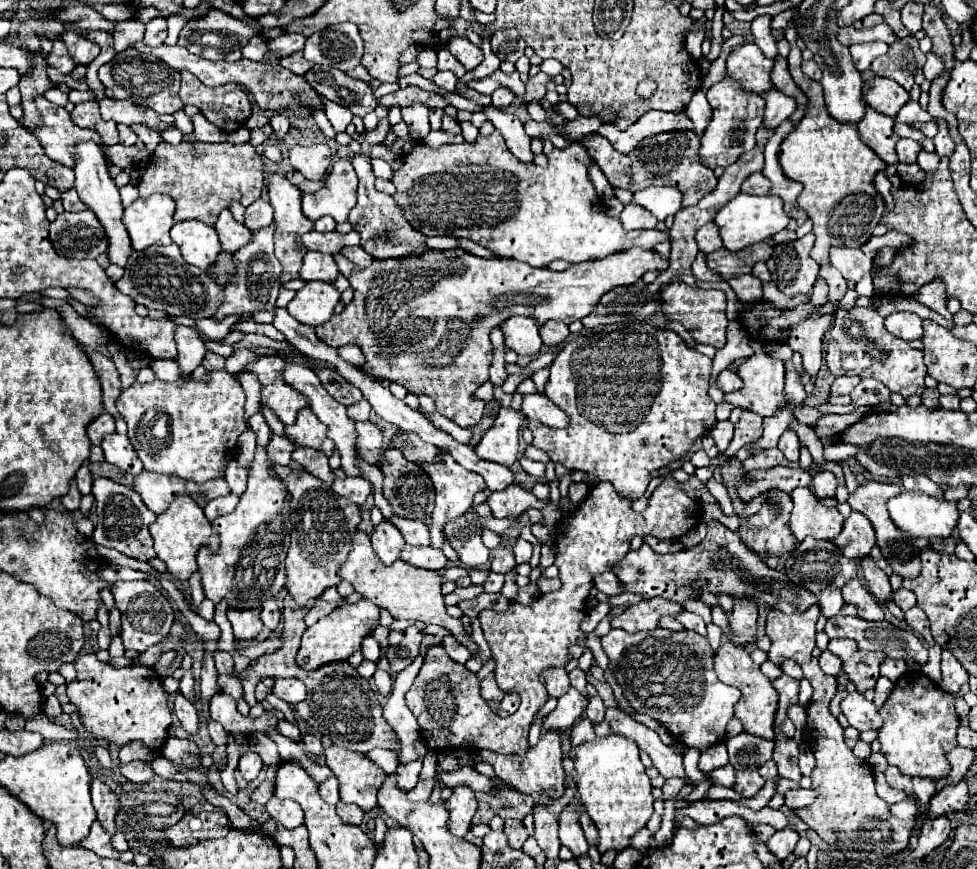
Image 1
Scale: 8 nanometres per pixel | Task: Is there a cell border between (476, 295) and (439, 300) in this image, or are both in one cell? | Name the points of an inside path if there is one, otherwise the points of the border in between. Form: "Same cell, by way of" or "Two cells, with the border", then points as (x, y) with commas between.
Same cell, by way of (475, 292)

